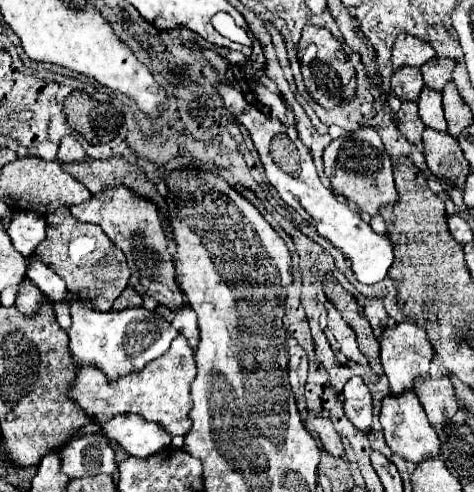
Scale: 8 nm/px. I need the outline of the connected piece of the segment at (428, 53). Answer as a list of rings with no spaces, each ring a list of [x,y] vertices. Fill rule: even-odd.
[[[399,33],[393,43],[391,63],[395,67],[403,67],[403,65],[421,67],[423,63],[427,63],[433,57],[435,57],[435,51],[427,41],[413,37],[409,33]]]

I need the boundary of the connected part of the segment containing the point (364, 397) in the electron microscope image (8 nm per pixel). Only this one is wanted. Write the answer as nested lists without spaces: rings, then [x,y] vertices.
[[[349,379],[341,391],[341,401],[345,415],[351,419],[351,423],[363,433],[371,431],[371,395],[363,379]]]

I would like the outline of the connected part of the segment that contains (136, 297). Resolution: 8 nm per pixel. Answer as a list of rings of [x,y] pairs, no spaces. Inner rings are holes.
[[[127,287],[119,297],[117,297],[117,301],[113,303],[113,309],[115,311],[119,311],[119,309],[123,309],[123,307],[131,307],[131,305],[141,305],[143,303],[143,299],[141,299],[141,295],[133,289],[133,287]]]

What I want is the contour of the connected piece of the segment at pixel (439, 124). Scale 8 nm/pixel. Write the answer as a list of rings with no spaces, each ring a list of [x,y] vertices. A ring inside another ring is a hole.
[[[423,87],[421,97],[419,97],[419,115],[421,121],[437,131],[447,131],[445,129],[445,117],[443,117],[443,105],[441,105],[441,93],[433,91],[429,87]]]

